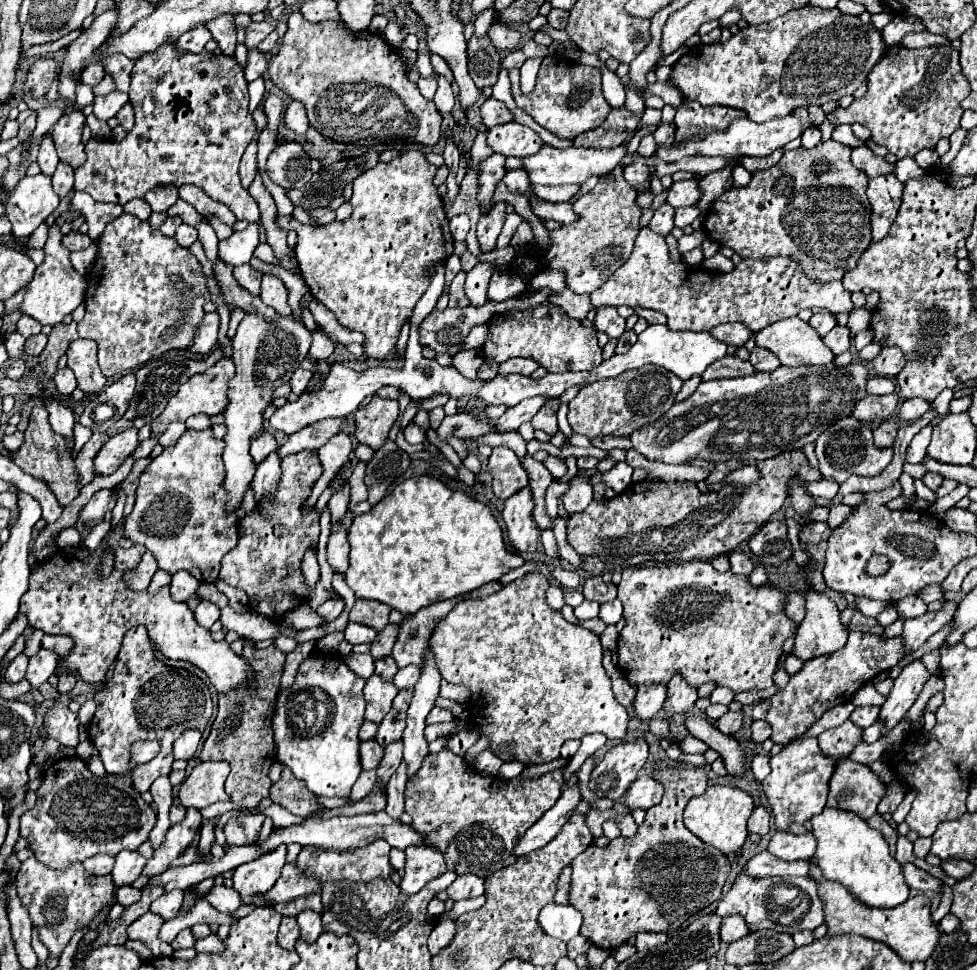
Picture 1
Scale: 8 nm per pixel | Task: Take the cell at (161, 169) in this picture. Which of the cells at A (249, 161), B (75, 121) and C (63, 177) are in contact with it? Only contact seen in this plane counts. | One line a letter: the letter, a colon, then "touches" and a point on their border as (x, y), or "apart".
A: touches (238, 169)
B: touches (85, 157)
C: touches (74, 178)

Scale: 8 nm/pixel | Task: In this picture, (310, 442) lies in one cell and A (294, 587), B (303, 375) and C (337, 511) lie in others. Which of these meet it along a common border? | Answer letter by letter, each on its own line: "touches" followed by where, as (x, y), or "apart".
A: touches (299, 451)
B: apart
C: apart

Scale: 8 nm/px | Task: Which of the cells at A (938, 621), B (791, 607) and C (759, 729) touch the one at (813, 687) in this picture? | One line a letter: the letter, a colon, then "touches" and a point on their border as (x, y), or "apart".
A: touches (903, 645)
B: apart
C: touches (767, 723)

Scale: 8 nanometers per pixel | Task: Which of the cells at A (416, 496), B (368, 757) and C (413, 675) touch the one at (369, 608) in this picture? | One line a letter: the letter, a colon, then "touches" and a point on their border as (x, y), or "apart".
A: touches (375, 600)
B: apart
C: apart

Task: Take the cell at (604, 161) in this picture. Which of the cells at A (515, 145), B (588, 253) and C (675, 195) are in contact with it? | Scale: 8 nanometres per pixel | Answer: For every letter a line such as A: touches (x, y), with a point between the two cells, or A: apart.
A: touches (534, 153)
B: touches (614, 169)
C: apart

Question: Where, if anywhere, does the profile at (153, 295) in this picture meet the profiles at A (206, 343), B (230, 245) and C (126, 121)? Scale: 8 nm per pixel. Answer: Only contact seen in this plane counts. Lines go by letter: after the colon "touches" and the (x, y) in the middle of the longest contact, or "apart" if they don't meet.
A: touches (196, 331)
B: apart
C: apart

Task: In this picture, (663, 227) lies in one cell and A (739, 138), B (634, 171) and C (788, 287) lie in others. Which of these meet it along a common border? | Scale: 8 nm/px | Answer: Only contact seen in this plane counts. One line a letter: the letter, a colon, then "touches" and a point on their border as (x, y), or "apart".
A: apart
B: apart
C: touches (655, 232)

